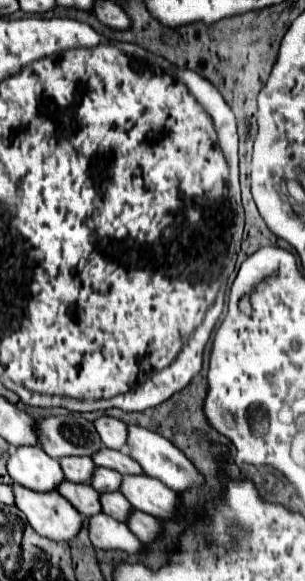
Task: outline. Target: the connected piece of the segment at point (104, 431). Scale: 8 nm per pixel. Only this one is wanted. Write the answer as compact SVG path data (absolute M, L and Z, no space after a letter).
M98 417L94 421L94 427L102 439L102 443L110 449L124 451L126 447L126 423L122 423L116 417Z

